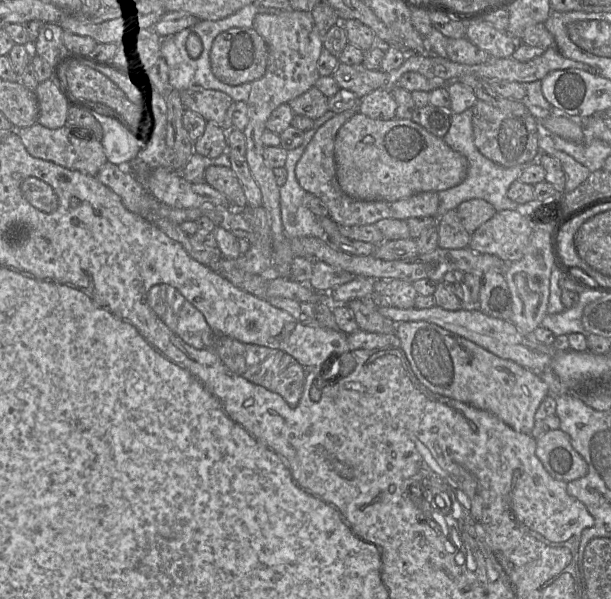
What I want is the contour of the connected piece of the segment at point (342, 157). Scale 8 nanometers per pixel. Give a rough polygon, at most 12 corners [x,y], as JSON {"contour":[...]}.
{"contour":[[354,114],[342,191],[397,201],[462,183],[468,161],[410,119]]}

